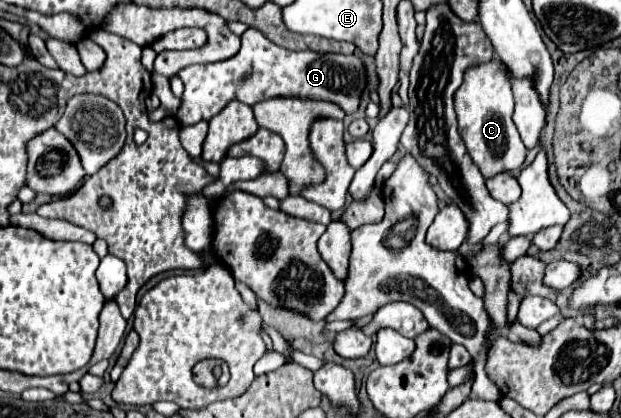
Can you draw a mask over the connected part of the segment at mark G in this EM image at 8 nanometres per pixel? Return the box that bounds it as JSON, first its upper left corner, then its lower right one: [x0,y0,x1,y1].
[176,29,366,125]

